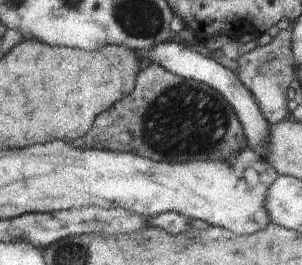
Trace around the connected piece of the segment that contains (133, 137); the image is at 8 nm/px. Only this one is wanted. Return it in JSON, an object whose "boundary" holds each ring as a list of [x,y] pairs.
{"boundary":[[[152,63],[140,70],[138,84],[133,92],[118,100],[113,107],[95,119],[88,132],[85,147],[102,151],[135,153],[154,161],[178,163],[187,161],[222,161],[249,146],[244,128],[234,107],[210,85],[177,76],[175,73]]]}

